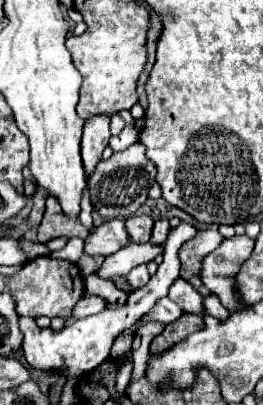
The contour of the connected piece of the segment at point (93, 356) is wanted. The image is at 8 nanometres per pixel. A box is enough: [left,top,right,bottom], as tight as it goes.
[19,222,197,378]

